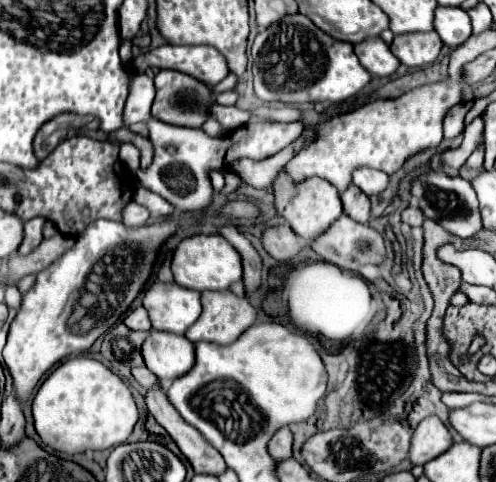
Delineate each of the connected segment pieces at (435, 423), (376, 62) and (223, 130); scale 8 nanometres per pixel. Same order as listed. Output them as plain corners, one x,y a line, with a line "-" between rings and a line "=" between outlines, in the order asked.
426,417
414,431
412,447
410,447
410,461
414,465
426,465
428,461
436,459
448,447
452,447
454,439
446,425
438,417
=
364,39
364,43
356,43
354,51
360,59
360,65
370,71
374,77
390,77
398,69
400,61
394,57
390,47
380,39
=
210,119
210,123
204,123
202,131
206,131
210,137
224,137
224,135
226,135
230,129
228,129
228,127
224,127
220,121

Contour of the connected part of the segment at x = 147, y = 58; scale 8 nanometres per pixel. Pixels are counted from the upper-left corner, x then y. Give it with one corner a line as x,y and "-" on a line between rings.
162,45
134,59
133,65
138,72
149,67
176,69
204,79
208,85
220,83
230,71
222,53
210,45

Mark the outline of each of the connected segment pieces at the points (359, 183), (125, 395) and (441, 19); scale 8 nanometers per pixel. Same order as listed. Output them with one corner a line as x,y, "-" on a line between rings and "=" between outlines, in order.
364,167
364,169
356,171
356,175
352,175
352,183
356,187
360,187
368,197
382,193
388,187
388,181
390,181
390,177
386,173
368,169
368,167
=
88,357
68,359
50,373
32,401
32,415
40,439
52,449
70,455
120,445
138,421
130,389
108,367
=
438,7
434,17
434,29
448,47
458,47
472,35
470,17
460,7

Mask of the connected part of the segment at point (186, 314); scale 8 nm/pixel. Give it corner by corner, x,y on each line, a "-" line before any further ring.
150,283
144,289
144,307
146,307
152,327
156,331
168,331
168,333
176,333
176,335
186,335
186,331
198,321
198,317
202,313
200,291
184,289
176,283

